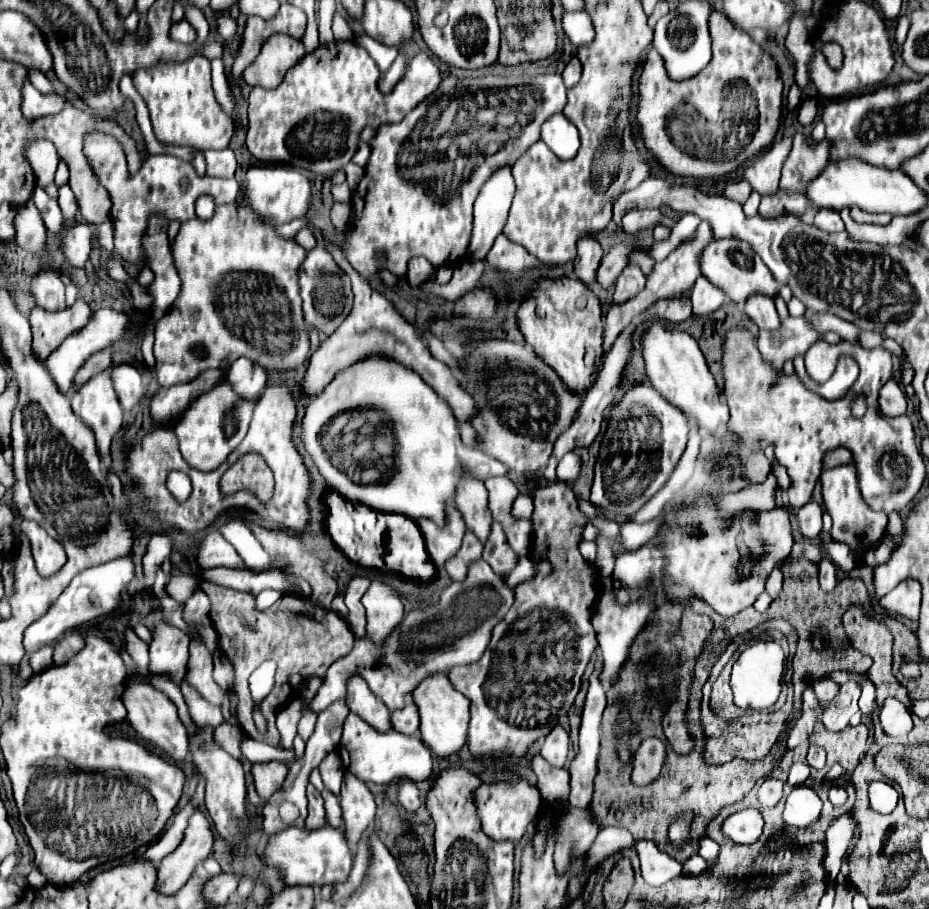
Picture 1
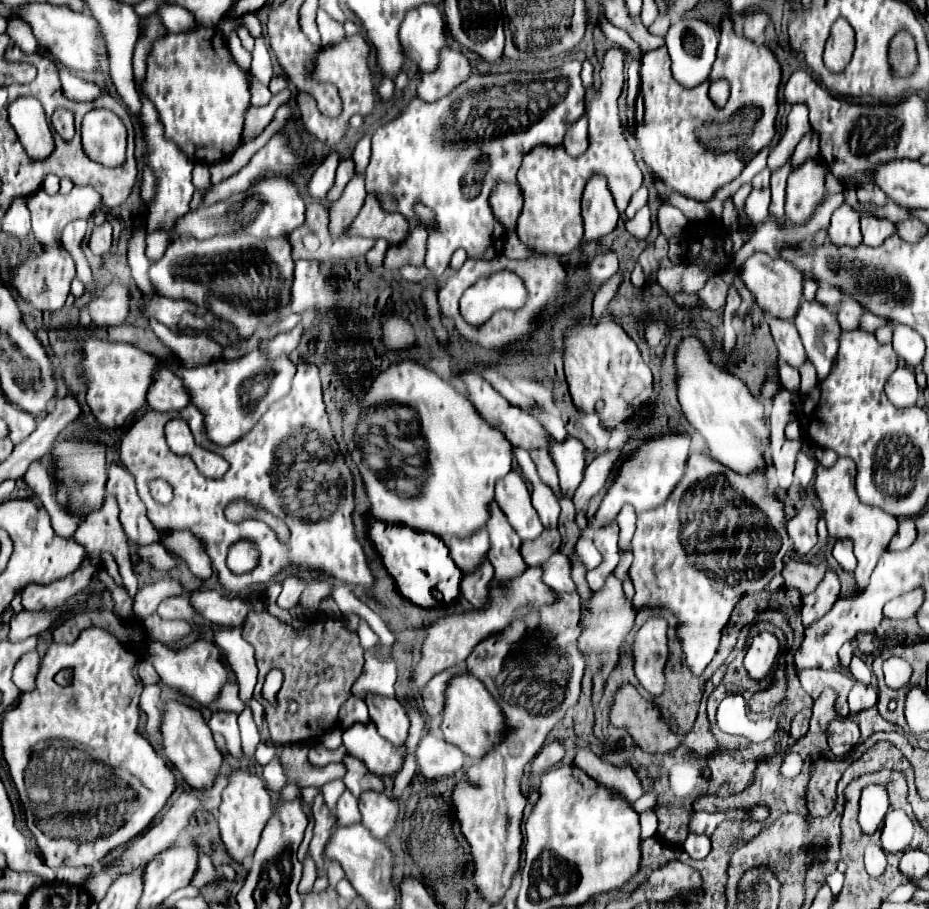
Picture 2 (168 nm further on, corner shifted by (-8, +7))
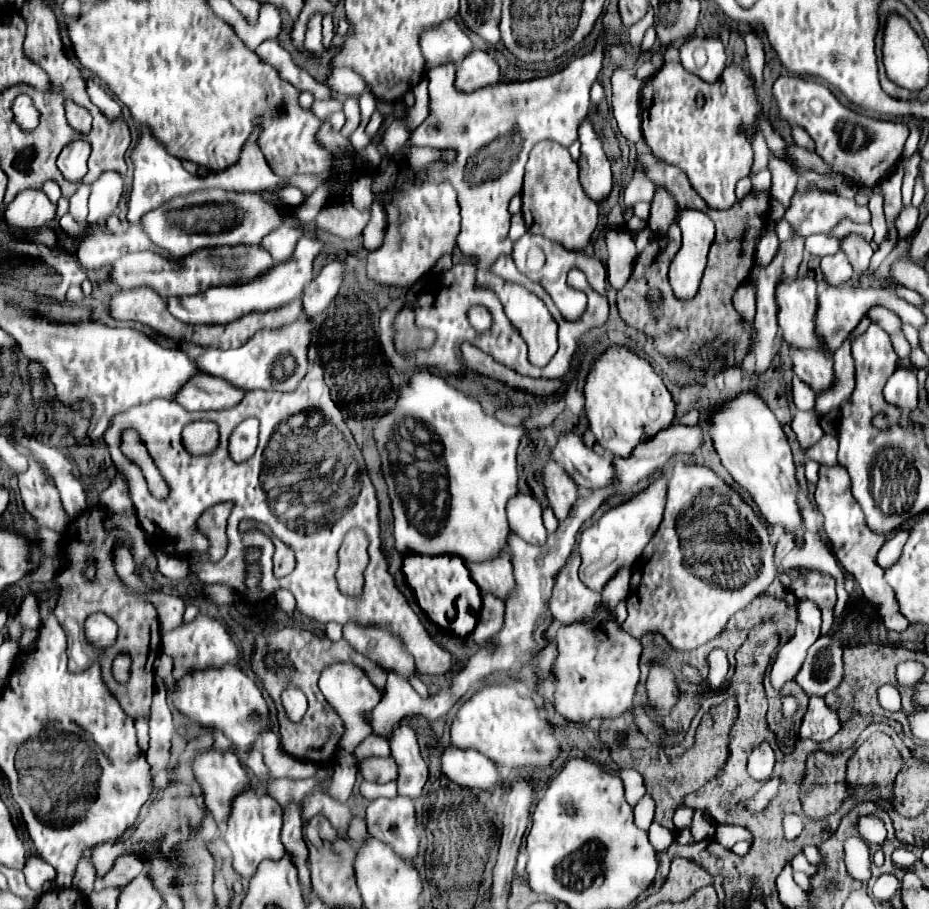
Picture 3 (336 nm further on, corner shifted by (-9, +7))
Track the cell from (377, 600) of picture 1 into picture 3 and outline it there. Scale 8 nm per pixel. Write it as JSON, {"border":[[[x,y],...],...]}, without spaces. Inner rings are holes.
{"border":[[[337,663],[337,665],[325,667],[325,671],[321,673],[321,679],[319,679],[319,689],[325,695],[325,699],[335,707],[335,711],[341,715],[341,719],[345,723],[345,735],[341,739],[341,747],[339,747],[337,755],[339,757],[351,755],[353,749],[365,737],[369,737],[373,733],[367,715],[383,699],[383,691],[379,691],[377,687],[373,687],[371,681],[367,679],[366,673],[351,663]]]}

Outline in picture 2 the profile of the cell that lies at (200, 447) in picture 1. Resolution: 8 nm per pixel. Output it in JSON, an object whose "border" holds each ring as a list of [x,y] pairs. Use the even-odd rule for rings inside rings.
{"border":[[[252,351],[234,361],[218,359],[198,369],[180,367],[176,373],[184,381],[184,387],[190,395],[190,405],[194,405],[204,415],[208,441],[218,447],[228,447],[252,431],[270,405],[290,391],[296,365],[286,355],[278,357],[276,361],[268,361],[258,351]]]}

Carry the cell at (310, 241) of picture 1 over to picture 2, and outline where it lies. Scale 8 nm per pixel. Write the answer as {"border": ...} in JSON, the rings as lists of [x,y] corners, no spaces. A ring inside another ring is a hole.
{"border":[[[368,195],[364,207],[344,231],[344,237],[386,239],[390,245],[402,245],[410,233],[410,223],[398,213],[384,213],[376,197]]]}

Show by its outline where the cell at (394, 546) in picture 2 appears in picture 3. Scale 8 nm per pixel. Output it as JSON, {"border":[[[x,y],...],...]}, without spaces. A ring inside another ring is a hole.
{"border":[[[405,555],[403,573],[407,577],[409,587],[413,589],[417,603],[431,617],[431,621],[443,629],[453,631],[459,637],[467,637],[473,633],[477,625],[477,617],[481,611],[481,591],[477,583],[471,579],[469,569],[461,557],[453,555]]]}

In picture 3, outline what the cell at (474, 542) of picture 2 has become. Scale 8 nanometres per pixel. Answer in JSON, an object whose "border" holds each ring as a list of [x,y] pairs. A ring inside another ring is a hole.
{"border":[[[501,553],[501,557],[497,557],[497,561],[469,565],[469,571],[481,591],[493,593],[501,601],[505,601],[507,595],[517,587],[509,553]]]}

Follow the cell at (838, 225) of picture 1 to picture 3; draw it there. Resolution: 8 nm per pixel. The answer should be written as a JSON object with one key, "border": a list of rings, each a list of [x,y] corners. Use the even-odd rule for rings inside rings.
{"border":[[[849,235],[843,239],[843,251],[845,255],[849,257],[853,269],[857,273],[865,273],[869,269],[869,261],[871,261],[871,255],[873,255],[873,249],[869,243],[865,243],[861,237],[857,235]]]}

